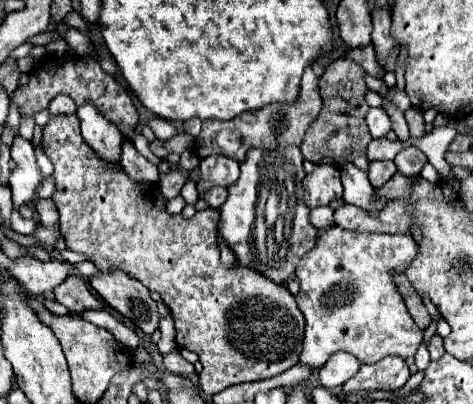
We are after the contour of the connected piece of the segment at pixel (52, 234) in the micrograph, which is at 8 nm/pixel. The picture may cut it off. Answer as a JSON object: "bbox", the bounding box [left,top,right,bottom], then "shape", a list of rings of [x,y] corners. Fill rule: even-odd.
{"bbox":[34,224,60,246],"shape":[[[38,224],[34,236],[36,236],[40,242],[44,242],[44,244],[54,246],[54,242],[60,238],[60,232],[58,232],[58,226],[54,226],[54,228],[44,228],[42,224]]]}

